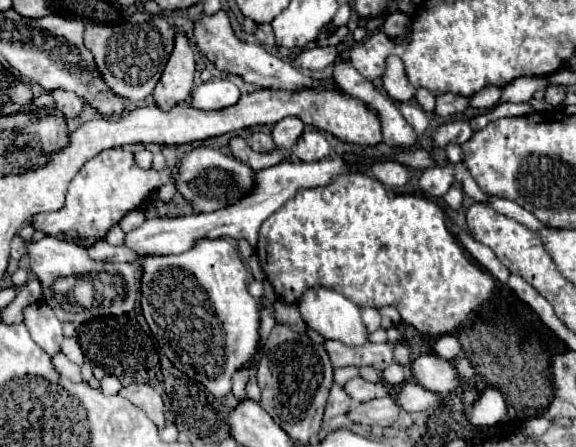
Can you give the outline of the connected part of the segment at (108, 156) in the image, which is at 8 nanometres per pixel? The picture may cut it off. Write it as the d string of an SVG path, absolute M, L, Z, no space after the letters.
M107 149L107 151L101 151L97 157L89 159L85 163L85 167L69 183L65 207L61 211L55 211L55 213L33 215L33 225L35 225L35 229L45 231L51 237L57 237L57 239L63 239L63 241L73 241L75 245L81 245L81 247L91 247L99 239L103 239L107 235L107 231L113 225L117 225L125 213L137 209L151 191L161 189L169 181L169 177L171 177L171 169L169 167L165 167L161 171L155 171L155 169L143 171L143 169L139 169L135 165L135 161L133 161L133 155L129 151L125 151L125 149Z

